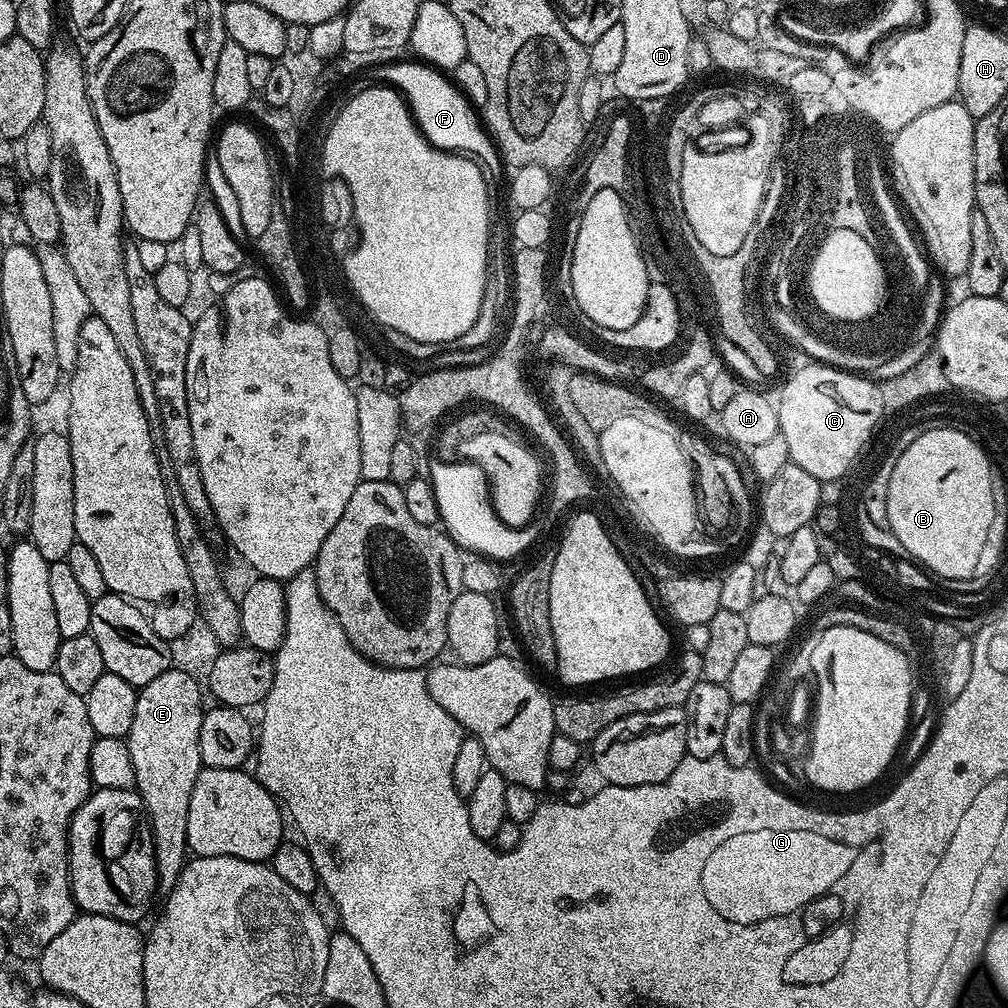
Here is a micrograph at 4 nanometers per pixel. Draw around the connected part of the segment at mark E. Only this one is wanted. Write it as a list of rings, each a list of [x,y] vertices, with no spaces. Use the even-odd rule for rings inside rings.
[[[171,667],[167,672],[158,674],[154,682],[136,693],[136,709],[134,722],[130,722],[130,730],[126,743],[130,750],[130,762],[134,762],[136,782],[135,791],[144,799],[144,811],[152,826],[152,841],[156,851],[156,878],[161,893],[171,892],[184,869],[188,851],[188,835],[186,834],[186,818],[190,814],[190,794],[194,790],[194,782],[200,769],[200,731],[206,711],[206,704],[200,701],[202,684],[197,677],[186,674],[181,668]]]

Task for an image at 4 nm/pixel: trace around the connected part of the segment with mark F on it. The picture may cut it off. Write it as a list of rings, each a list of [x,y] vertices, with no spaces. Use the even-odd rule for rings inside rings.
[[[420,62],[415,63],[389,63],[387,66],[367,69],[362,76],[365,80],[362,90],[364,92],[392,92],[392,96],[400,100],[400,108],[404,108],[404,116],[408,116],[408,124],[412,124],[412,132],[416,132],[416,136],[424,140],[424,148],[428,148],[428,152],[436,152],[436,154],[440,152],[445,158],[454,158],[458,150],[470,148],[482,154],[490,162],[492,170],[502,170],[501,157],[489,133],[482,127],[477,113],[464,99],[460,89],[447,75],[441,74],[437,69]]]

